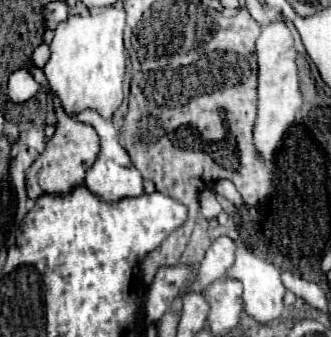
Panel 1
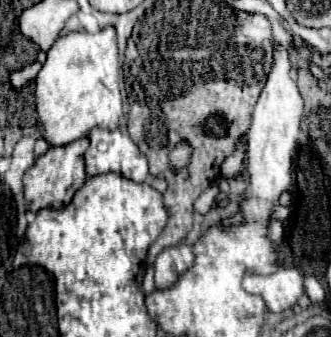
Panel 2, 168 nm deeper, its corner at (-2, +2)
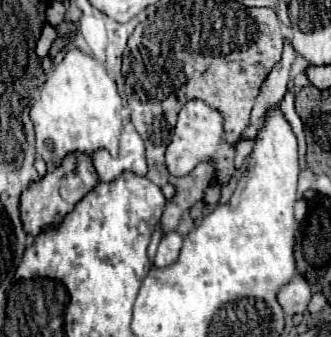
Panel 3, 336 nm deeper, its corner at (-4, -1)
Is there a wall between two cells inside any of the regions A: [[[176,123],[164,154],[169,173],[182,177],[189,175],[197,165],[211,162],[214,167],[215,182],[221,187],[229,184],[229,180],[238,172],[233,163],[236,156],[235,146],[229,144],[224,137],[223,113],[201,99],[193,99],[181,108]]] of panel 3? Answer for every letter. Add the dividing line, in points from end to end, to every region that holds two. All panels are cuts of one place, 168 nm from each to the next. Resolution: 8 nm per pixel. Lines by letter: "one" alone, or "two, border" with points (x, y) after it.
A: one

